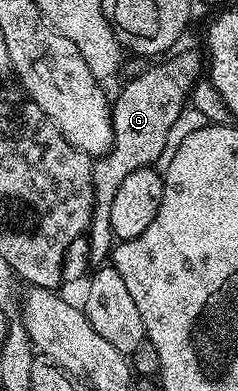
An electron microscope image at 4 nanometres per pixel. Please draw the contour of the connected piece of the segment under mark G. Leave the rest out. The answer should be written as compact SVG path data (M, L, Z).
M175 52L173 55L167 56L165 59L159 60L157 63L159 65L154 65L151 69L146 69L143 71L139 77L134 77L130 82L127 83L126 86L123 87L122 90L118 93L118 98L113 98L112 101L112 143L110 144L110 150L105 153L104 156L97 158L93 162L94 170L92 171L92 187L94 188L94 210L92 211L92 215L90 216L90 228L88 230L88 252L90 254L91 262L94 263L102 263L102 261L111 256L112 250L116 244L116 238L114 232L112 231L112 223L110 222L110 216L112 215L112 199L116 196L116 191L120 188L120 183L124 183L125 177L127 175L132 175L132 171L140 171L141 169L148 169L153 166L154 161L160 155L160 151L164 151L164 147L166 146L166 136L168 135L168 131L172 127L172 123L176 123L176 119L181 115L183 109L187 108L188 98L191 96L191 90L194 85L197 84L200 78L204 73L204 57L201 52L198 53L178 53Z

